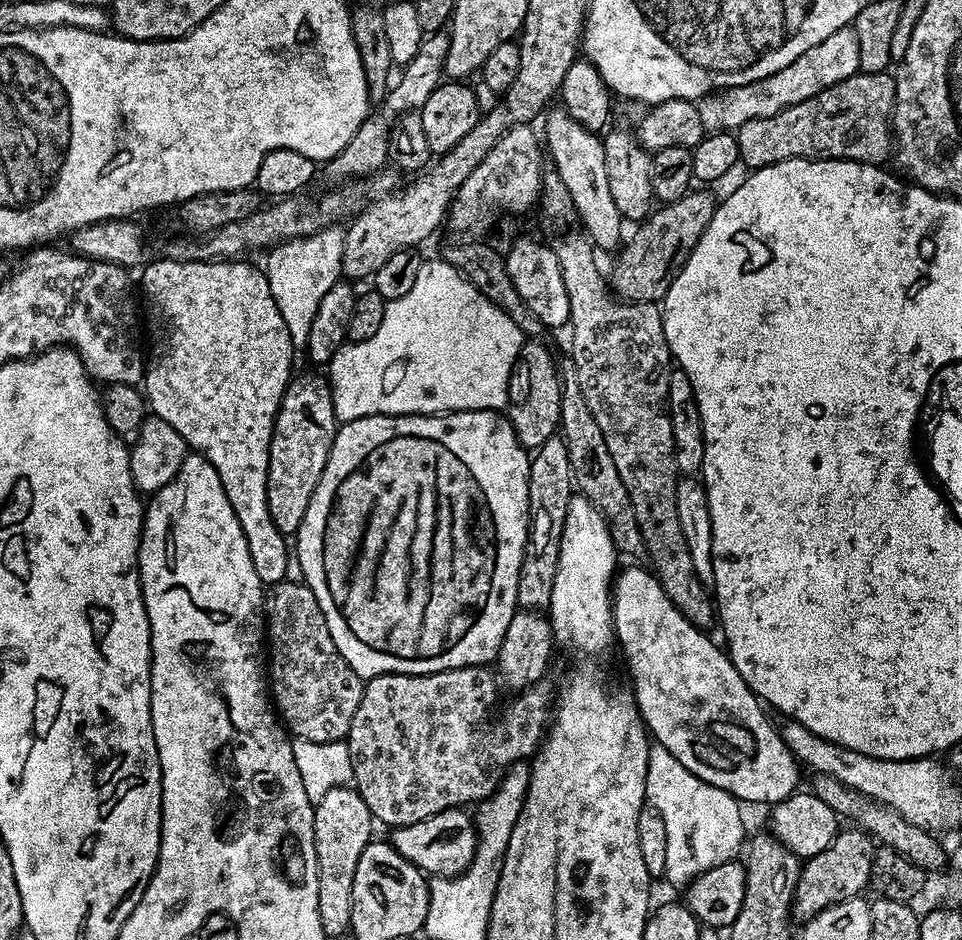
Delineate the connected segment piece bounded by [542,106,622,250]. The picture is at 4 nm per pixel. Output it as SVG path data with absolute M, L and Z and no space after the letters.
M563 106L553 107L543 120L542 140L546 145L547 159L548 156L552 159L551 167L558 174L558 178L562 178L566 190L570 190L579 223L584 223L583 231L597 249L619 249L622 244L622 218L618 214L618 206L614 206L614 197L610 194L610 174L606 174L603 139L597 133L586 130L584 126L578 126L578 122L570 118Z

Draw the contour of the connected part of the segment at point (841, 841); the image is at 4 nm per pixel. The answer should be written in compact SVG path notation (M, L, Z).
M855 826L845 827L837 832L834 842L830 842L830 846L822 850L822 854L814 854L803 861L791 915L803 922L814 918L831 904L857 899L863 893L860 891L871 885L872 859L876 849L877 845L872 837Z

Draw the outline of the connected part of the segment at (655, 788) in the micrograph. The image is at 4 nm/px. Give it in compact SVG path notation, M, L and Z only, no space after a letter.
M653 743L648 749L646 800L651 807L658 810L658 814L662 814L662 822L668 824L666 870L663 875L665 881L669 880L672 884L687 886L696 877L702 875L708 867L713 868L727 860L737 859L741 855L742 845L746 840L744 820L740 817L741 801L726 790L722 790L718 786L710 786L710 782L702 782L702 778L690 774L690 770L686 770L686 766L682 766L682 762L678 762L678 758L674 758L674 754L670 754L670 750L666 750L657 743Z

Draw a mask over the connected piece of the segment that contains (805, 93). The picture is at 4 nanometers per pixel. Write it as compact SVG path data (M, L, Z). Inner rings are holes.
M852 26L839 28L837 32L830 34L830 38L818 42L818 46L810 46L806 54L794 58L790 66L782 66L778 74L758 78L758 82L746 82L742 86L709 92L707 96L700 97L696 109L709 133L732 132L754 118L770 118L770 114L778 114L798 102L806 102L806 98L814 98L814 94L856 75L859 71L856 29Z

